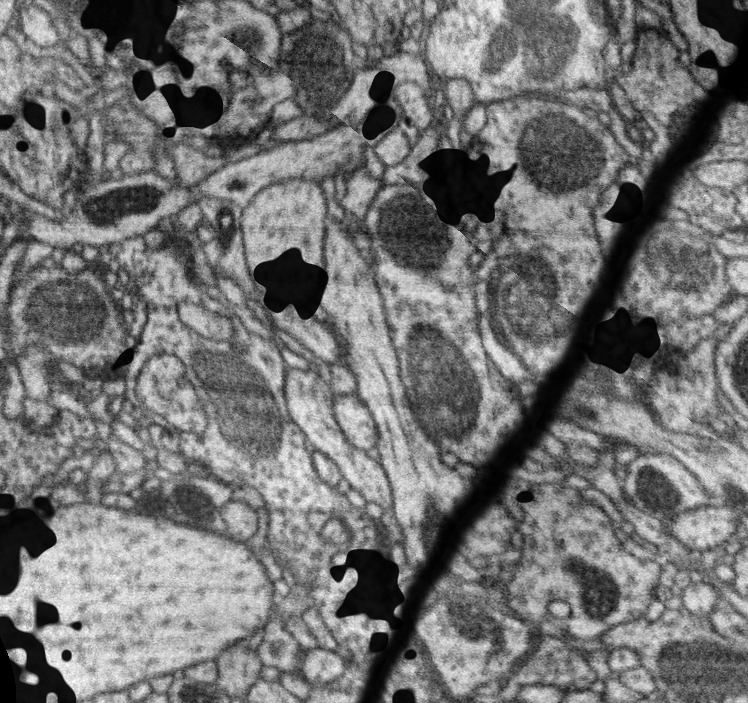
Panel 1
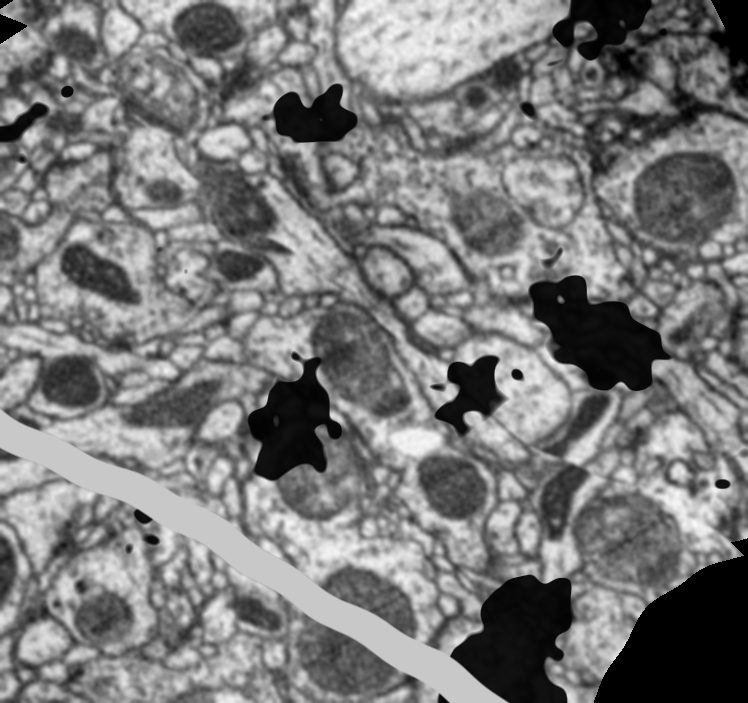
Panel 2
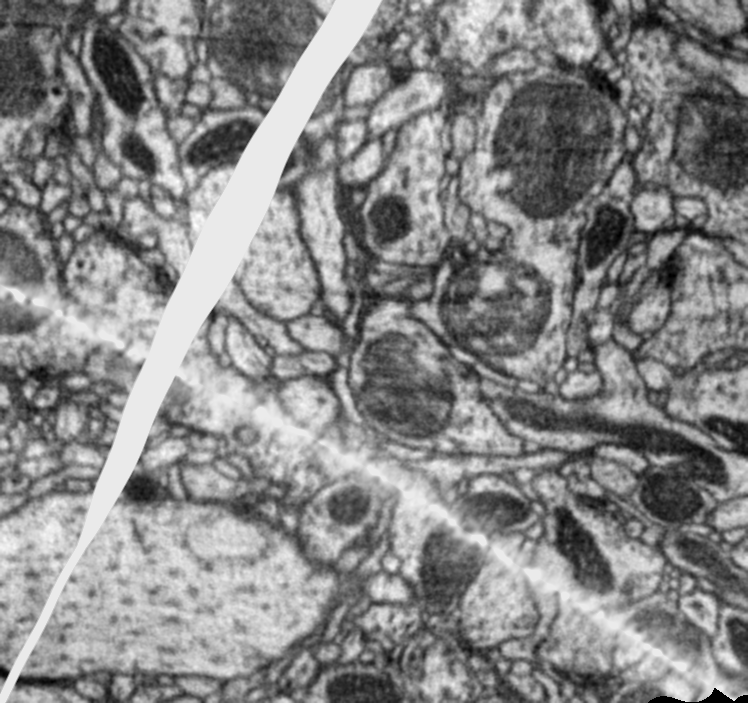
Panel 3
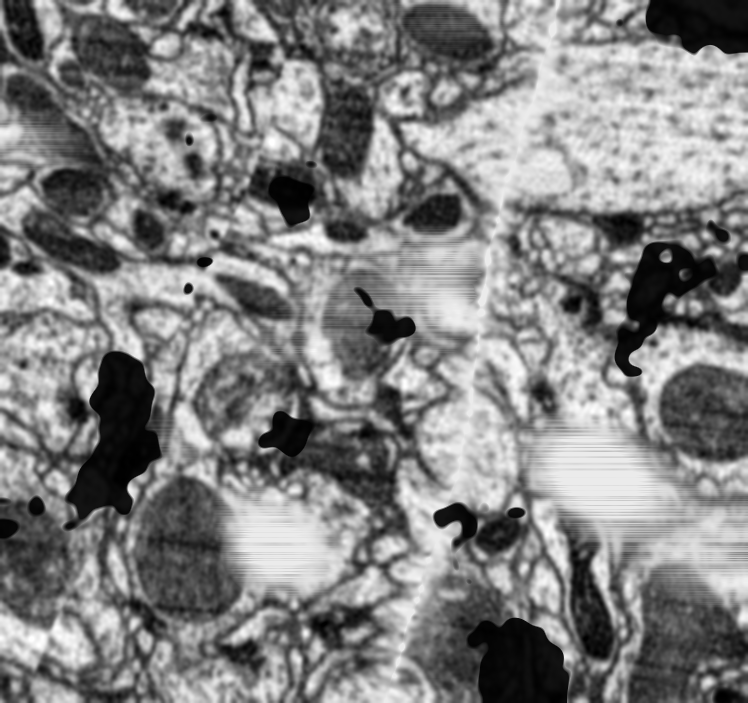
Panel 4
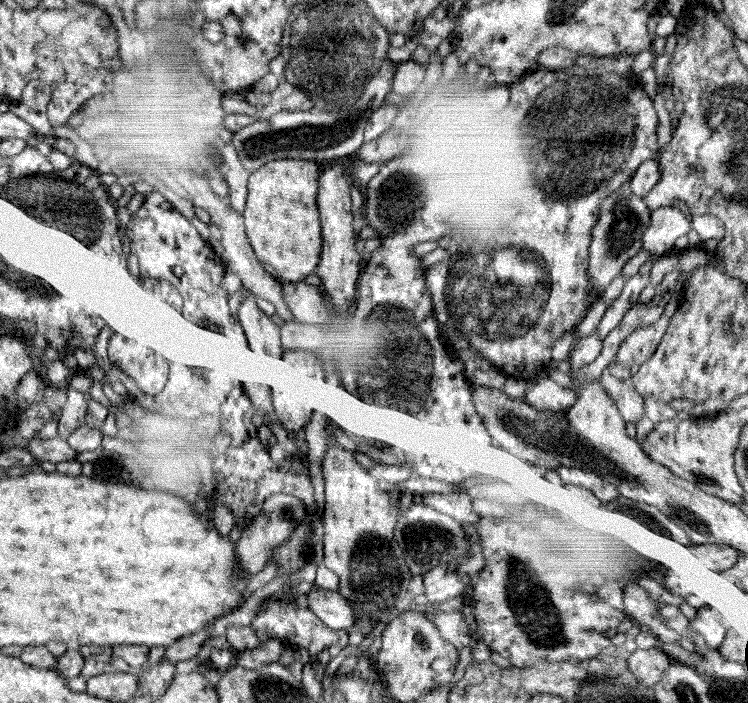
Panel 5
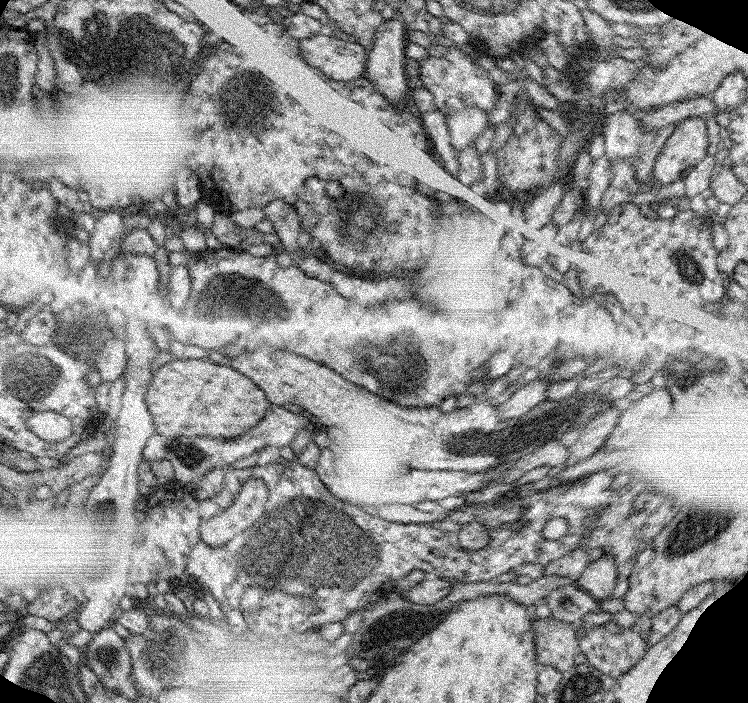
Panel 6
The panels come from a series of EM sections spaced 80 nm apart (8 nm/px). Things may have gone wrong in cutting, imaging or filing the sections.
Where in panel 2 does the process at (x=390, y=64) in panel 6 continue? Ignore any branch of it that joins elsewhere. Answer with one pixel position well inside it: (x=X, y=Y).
(x=216, y=615)

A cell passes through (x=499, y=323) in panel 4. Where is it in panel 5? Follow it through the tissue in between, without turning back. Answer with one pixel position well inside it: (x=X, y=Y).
(x=296, y=335)

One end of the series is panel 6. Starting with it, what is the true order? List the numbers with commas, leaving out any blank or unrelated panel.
6, 1, 2, 5, 3, 4

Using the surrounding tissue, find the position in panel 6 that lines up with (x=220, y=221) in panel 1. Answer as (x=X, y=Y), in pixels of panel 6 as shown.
(x=161, y=451)

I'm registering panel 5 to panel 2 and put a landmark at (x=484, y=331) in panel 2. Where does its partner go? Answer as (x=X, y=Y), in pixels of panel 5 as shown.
(x=266, y=271)

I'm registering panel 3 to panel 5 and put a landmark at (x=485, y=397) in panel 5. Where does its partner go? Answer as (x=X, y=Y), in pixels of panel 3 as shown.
(x=510, y=404)

